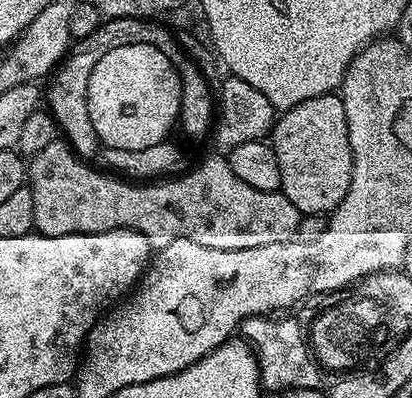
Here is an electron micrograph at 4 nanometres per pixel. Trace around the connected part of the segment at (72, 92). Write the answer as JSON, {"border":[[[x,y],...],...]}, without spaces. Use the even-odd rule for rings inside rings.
{"border":[[[112,18],[103,21],[102,26],[96,28],[96,32],[92,32],[92,36],[73,43],[68,56],[63,58],[53,71],[52,77],[49,79],[49,82],[51,81],[50,87],[44,90],[45,105],[54,117],[54,122],[58,125],[61,137],[65,139],[70,149],[79,158],[95,160],[94,158],[100,157],[103,153],[103,164],[101,163],[103,167],[114,172],[121,172],[126,176],[133,176],[138,180],[150,180],[155,176],[173,175],[175,173],[174,166],[166,161],[169,158],[176,157],[178,150],[170,145],[153,150],[104,149],[96,136],[96,128],[92,128],[92,120],[88,116],[88,76],[92,76],[92,68],[96,68],[96,63],[103,58],[104,52],[112,52],[112,48],[120,48],[124,44],[144,44],[147,42],[156,48],[160,48],[160,52],[164,52],[164,56],[168,56],[172,60],[172,64],[178,70],[183,87],[190,88],[190,86],[204,85],[206,80],[208,81],[207,75],[204,76],[198,71],[197,64],[186,55],[189,53],[178,45],[178,39],[170,33],[169,29],[162,24],[157,26],[156,23],[157,21],[144,18]]]}

